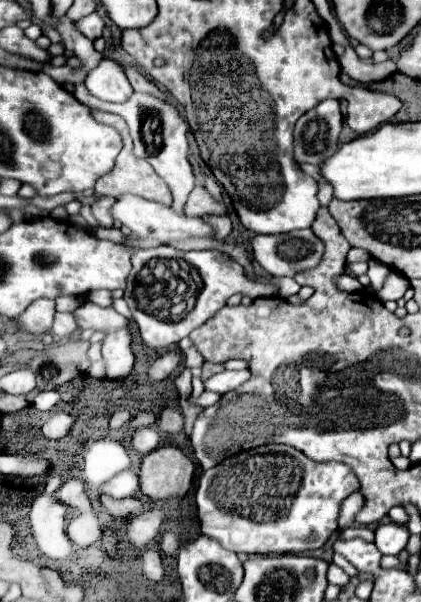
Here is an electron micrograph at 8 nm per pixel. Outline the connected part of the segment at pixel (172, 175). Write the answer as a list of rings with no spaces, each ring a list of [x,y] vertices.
[[[79,91],[79,95],[83,99],[87,99],[89,107],[117,113],[127,121],[131,137],[133,137],[133,145],[135,145],[135,155],[139,159],[145,159],[151,163],[155,173],[169,185],[169,189],[173,193],[173,205],[171,207],[175,211],[183,211],[183,205],[195,187],[195,175],[193,175],[191,163],[187,159],[187,155],[189,155],[187,123],[181,119],[179,111],[171,103],[161,101],[157,97],[151,97],[147,93],[133,93],[127,99],[127,103],[95,103],[95,99],[91,99],[85,91]]]

